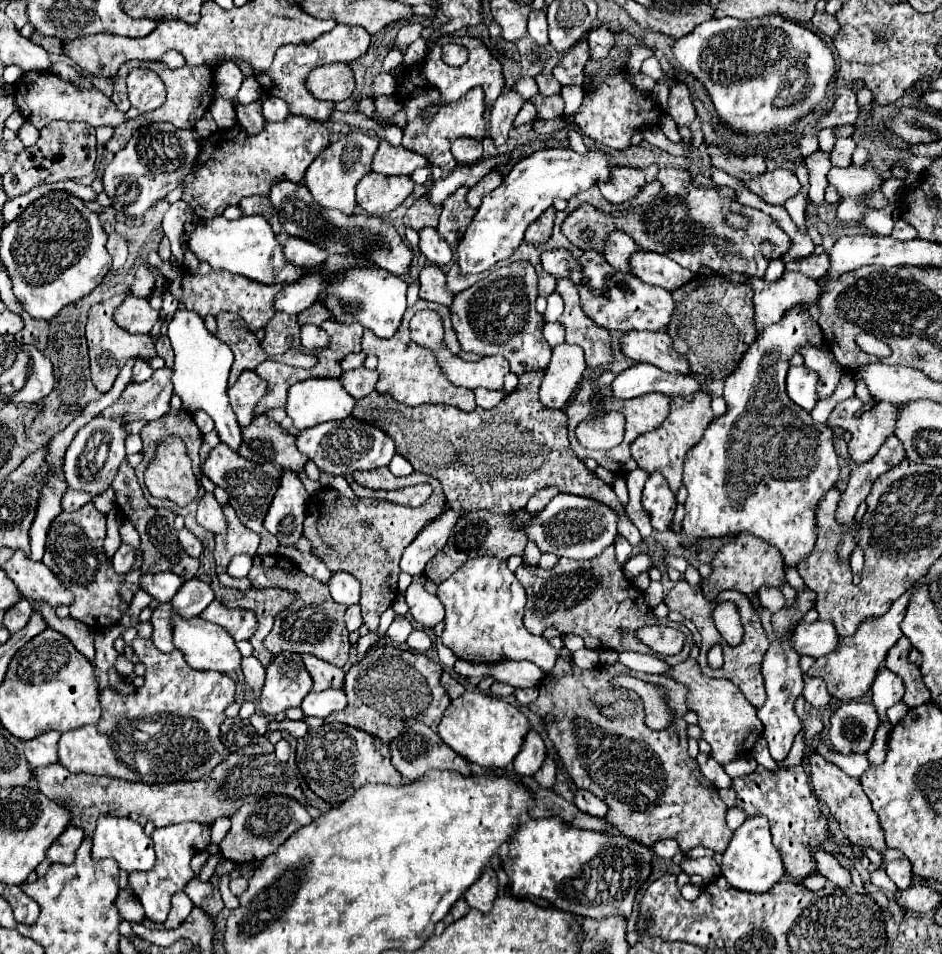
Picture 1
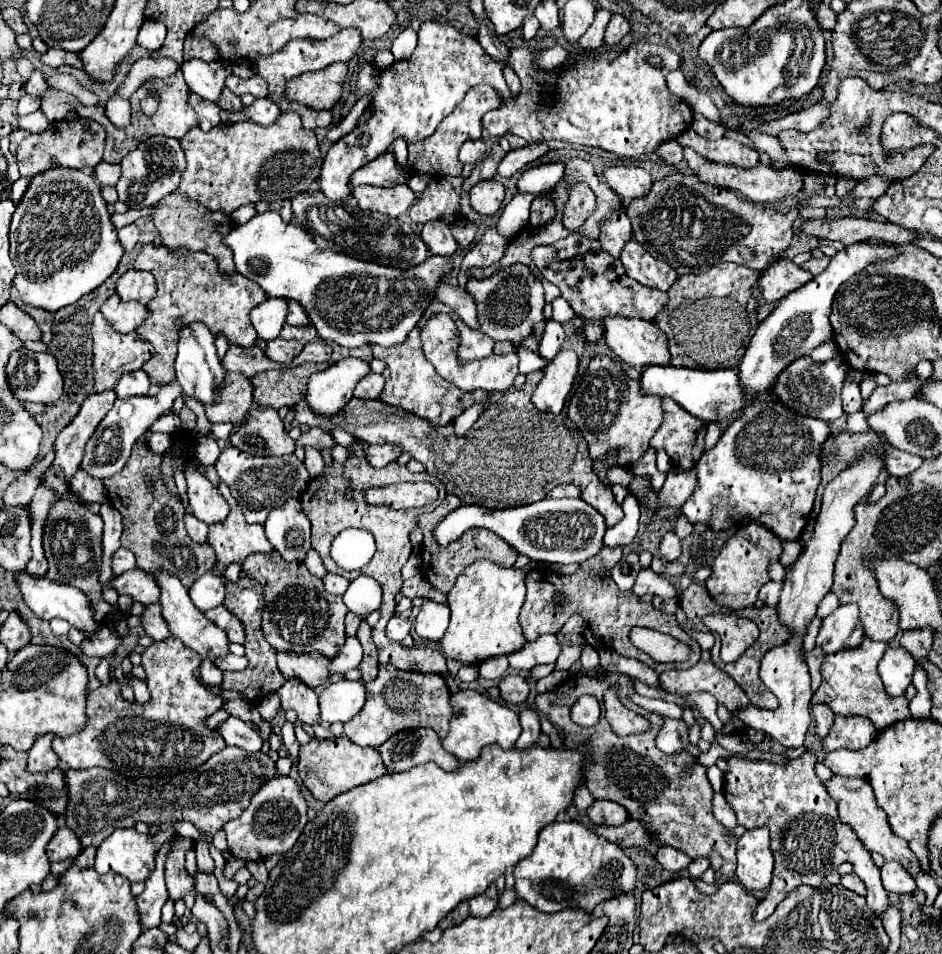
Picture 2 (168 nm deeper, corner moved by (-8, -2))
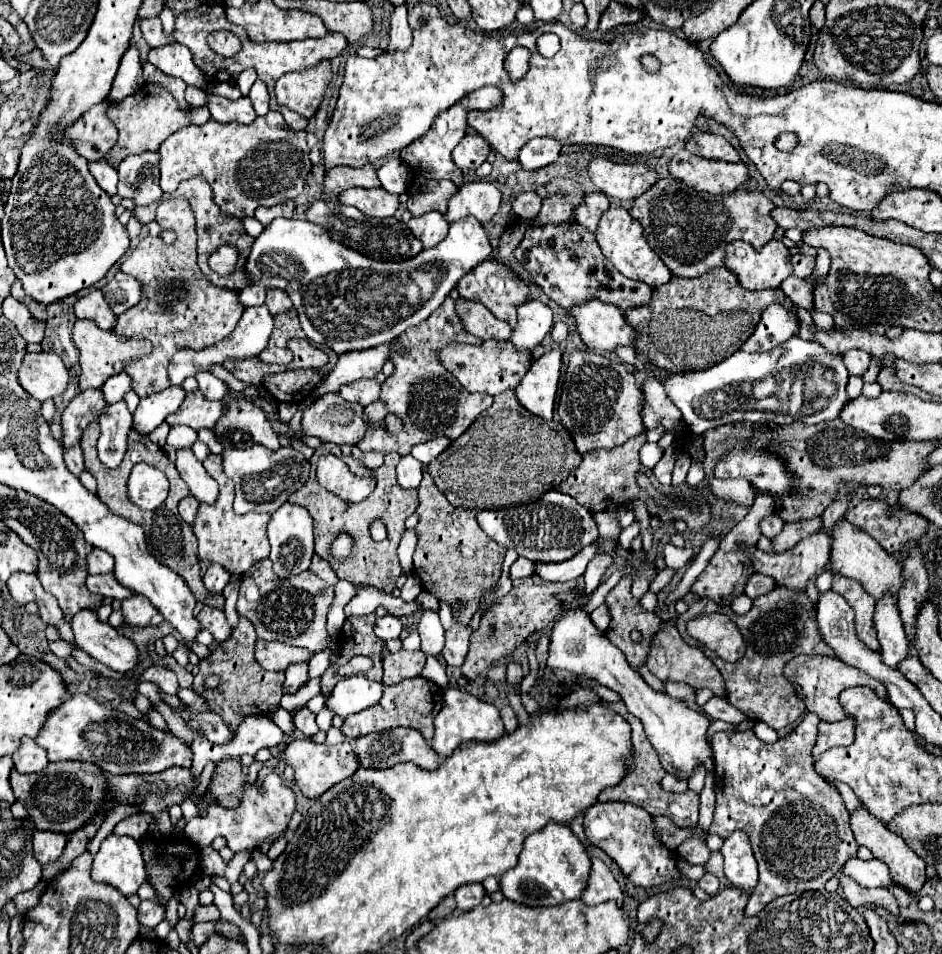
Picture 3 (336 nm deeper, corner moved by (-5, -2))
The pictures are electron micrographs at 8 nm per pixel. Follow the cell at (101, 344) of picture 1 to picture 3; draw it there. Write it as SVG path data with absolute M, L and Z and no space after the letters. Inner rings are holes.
M77 320L73 328L73 342L79 348L79 364L81 364L81 378L79 388L101 388L107 378L123 372L123 368L145 354L149 354L149 342L139 338L121 338L113 330L99 330L93 320Z

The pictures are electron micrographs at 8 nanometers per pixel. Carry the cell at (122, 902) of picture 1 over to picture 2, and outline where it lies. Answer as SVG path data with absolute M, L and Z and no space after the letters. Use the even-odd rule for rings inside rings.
M166 841L159 850L154 871L146 878L146 888L144 892L136 898L138 910L140 910L140 920L142 920L142 930L160 926L160 910L168 900L168 890L166 890L164 864L171 849L171 841Z

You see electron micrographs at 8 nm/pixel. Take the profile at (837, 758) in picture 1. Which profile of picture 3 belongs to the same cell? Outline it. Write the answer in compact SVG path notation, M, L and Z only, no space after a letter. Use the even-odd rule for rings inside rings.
M885 596L883 600L877 600L875 628L877 628L877 638L881 642L879 654L881 654L883 664L897 670L899 662L907 658L909 642L907 642L907 636L903 630L903 622L899 618L895 598Z

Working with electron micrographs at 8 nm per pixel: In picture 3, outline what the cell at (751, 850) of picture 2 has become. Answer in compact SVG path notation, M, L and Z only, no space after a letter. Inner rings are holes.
M733 832L725 840L721 854L725 858L725 878L737 888L753 890L757 884L757 860L745 832Z

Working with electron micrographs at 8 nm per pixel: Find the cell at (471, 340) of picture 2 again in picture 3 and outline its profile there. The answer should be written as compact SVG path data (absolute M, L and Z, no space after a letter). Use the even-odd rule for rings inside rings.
M447 296L447 300L423 322L407 332L403 332L395 344L403 348L403 352L391 352L389 360L393 362L395 370L393 374L383 382L381 386L381 398L369 406L365 406L365 420L369 422L369 430L365 438L357 444L361 452L397 452L401 456L407 456L409 450L415 444L433 440L437 436L449 436L451 440L459 438L473 420L487 410L493 404L493 396L479 392L471 394L467 392L455 376L451 376L435 358L435 350L445 346L447 342L459 342L481 346L482 340L465 332L463 324L459 322L459 316L455 309L455 301ZM383 414L397 414L403 420L403 430L395 434L391 440L383 440L383 428L381 420Z

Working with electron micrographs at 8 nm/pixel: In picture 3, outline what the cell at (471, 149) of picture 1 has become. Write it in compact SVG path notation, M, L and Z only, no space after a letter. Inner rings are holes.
M467 134L453 150L453 162L461 170L475 170L479 168L489 154L489 144L475 134Z

